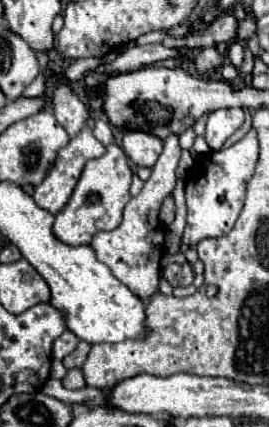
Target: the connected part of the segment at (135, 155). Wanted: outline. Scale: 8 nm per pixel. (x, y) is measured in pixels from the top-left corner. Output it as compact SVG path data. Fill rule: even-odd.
M134 131L134 133L124 133L122 149L136 167L142 167L138 169L138 173L150 173L150 169L146 167L152 167L158 161L162 153L162 141L150 133Z

